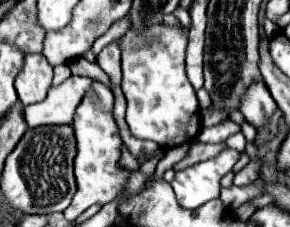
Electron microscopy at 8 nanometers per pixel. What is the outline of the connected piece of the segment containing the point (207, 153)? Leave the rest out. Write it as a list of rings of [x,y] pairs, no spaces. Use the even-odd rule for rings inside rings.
[[[195,142],[193,148],[191,148],[191,152],[187,154],[187,158],[181,160],[181,162],[175,166],[175,170],[183,170],[183,168],[193,166],[193,164],[199,164],[199,162],[203,162],[203,160],[215,158],[215,156],[217,156],[221,150],[225,150],[225,148],[227,148],[227,146],[225,146],[223,142],[219,142],[219,144],[203,144],[203,142]]]

